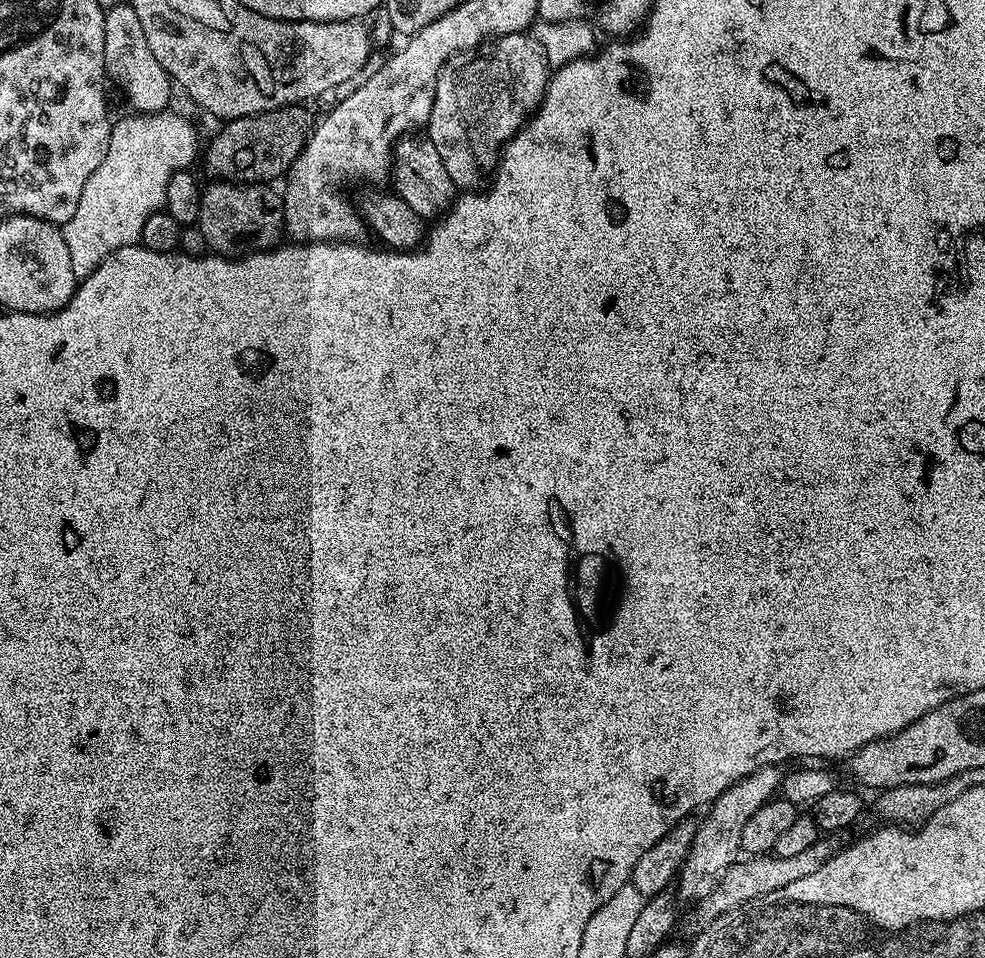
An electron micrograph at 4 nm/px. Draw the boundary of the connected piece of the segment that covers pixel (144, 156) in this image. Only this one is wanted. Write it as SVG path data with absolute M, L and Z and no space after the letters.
M172 111L129 114L113 123L110 146L106 146L106 158L102 158L102 166L90 174L90 182L86 182L82 189L82 198L78 198L78 210L74 210L74 218L62 225L66 247L70 249L70 262L74 265L77 278L90 275L111 252L139 241L142 226L146 226L146 218L164 208L166 186L170 178L176 172L185 171L191 165L188 163L195 158L196 128L186 117Z

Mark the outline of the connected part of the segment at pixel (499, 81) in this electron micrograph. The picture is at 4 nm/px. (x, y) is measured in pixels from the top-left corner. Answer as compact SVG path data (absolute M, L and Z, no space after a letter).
M527 31L494 36L472 51L460 52L444 63L434 90L434 106L430 110L426 136L434 142L446 165L446 174L450 174L457 189L476 190L489 179L494 161L502 152L501 142L515 136L528 123L532 113L544 100L549 79L550 65L546 54L539 42Z

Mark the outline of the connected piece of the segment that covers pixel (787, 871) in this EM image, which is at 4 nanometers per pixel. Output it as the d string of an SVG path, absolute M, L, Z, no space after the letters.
M822 838L809 846L803 854L790 854L789 856L778 856L765 854L762 856L749 855L747 858L740 858L736 863L729 866L725 876L713 888L708 898L703 901L705 917L708 920L716 920L722 914L750 902L754 898L762 898L762 894L770 894L774 890L782 890L782 886L790 886L790 882L798 882L798 878L806 878L814 874L829 858L836 855L838 844L835 839Z

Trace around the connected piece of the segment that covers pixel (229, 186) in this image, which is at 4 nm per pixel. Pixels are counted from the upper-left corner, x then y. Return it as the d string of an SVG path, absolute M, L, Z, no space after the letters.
M220 180L200 193L199 225L213 253L229 258L237 255L236 244L249 244L252 250L267 250L281 243L284 231L284 198L267 183L237 184Z

